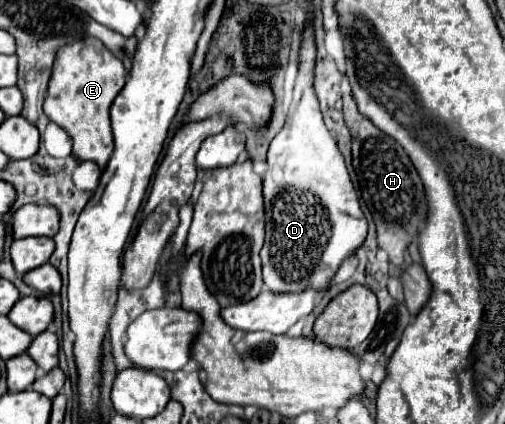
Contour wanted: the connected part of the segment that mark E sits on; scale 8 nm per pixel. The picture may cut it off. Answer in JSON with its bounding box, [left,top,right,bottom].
[44,38,124,170]

